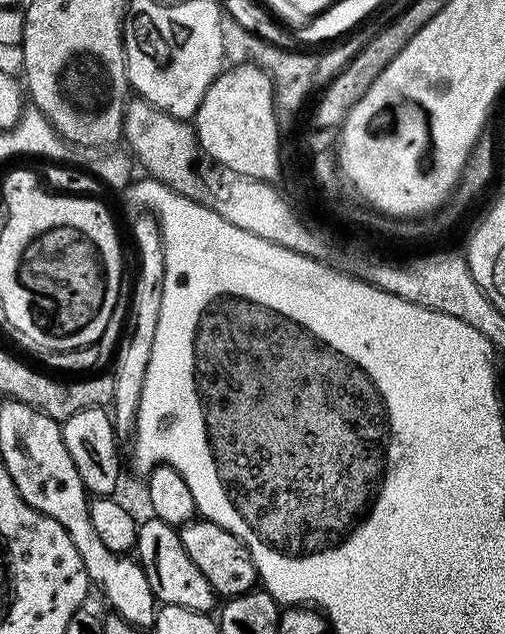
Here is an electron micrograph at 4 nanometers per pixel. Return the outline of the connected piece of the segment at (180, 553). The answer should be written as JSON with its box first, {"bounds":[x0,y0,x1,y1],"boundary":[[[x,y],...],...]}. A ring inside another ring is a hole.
{"bounds":[134,517,217,613],"boundary":[[[148,517],[145,523],[143,520],[139,524],[134,551],[150,581],[150,589],[156,594],[157,600],[161,604],[182,605],[186,609],[205,613],[211,612],[212,606],[214,606],[213,608],[217,606],[216,592],[213,591],[210,581],[206,581],[206,577],[202,577],[198,565],[194,565],[194,561],[190,561],[190,553],[186,553],[177,528],[162,522],[161,519]]]}

